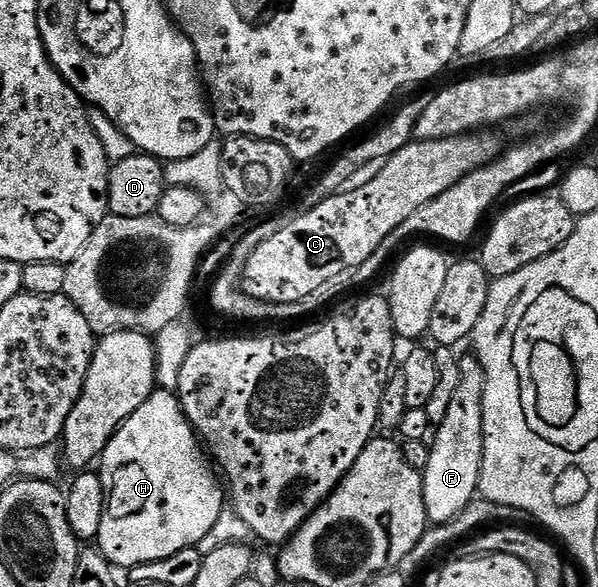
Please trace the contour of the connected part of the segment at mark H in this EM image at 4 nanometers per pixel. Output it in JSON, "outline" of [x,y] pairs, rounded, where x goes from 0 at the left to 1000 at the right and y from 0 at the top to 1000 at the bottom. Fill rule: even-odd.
{"outline":[[[293,666],[256,668],[187,741],[186,753],[164,785],[164,804],[177,840],[164,915],[164,934],[174,952],[196,969],[219,971],[244,957],[284,951],[284,944],[298,944],[298,937],[339,928],[339,920],[360,903],[375,865],[378,872],[378,838],[358,797],[355,806],[353,796],[356,792],[326,729],[311,712],[299,673]]]}

